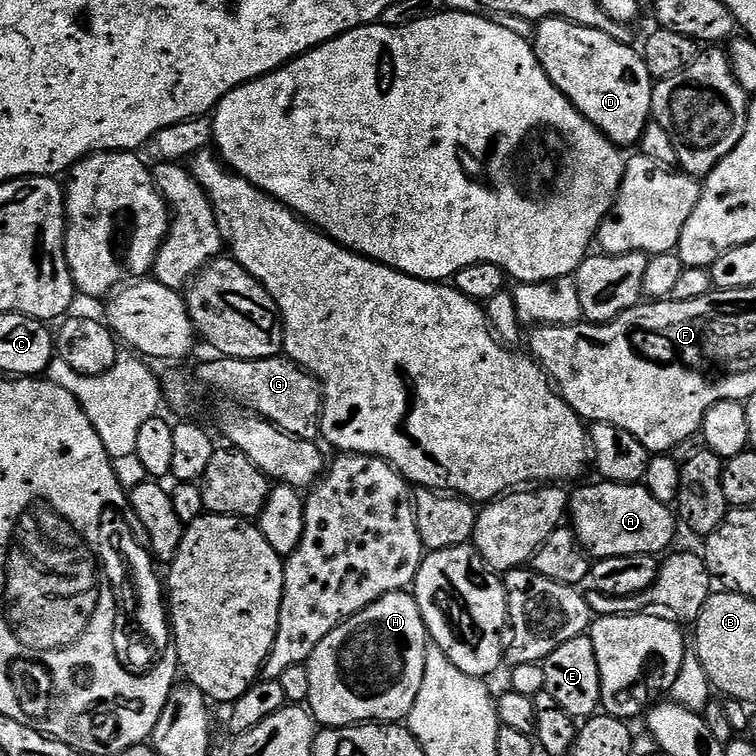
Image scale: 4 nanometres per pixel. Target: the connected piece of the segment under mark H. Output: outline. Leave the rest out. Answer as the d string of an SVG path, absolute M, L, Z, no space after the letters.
M411 591L380 596L361 612L355 612L326 634L308 659L310 694L306 707L312 719L324 728L407 721L414 698L422 690L429 643L428 627Z

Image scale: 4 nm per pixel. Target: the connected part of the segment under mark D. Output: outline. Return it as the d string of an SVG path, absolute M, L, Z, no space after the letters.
M545 18L536 24L534 47L542 70L554 82L558 91L602 133L617 146L639 145L646 126L652 120L652 90L654 81L639 51L627 48L620 40L608 36L605 30L582 28L563 18Z

